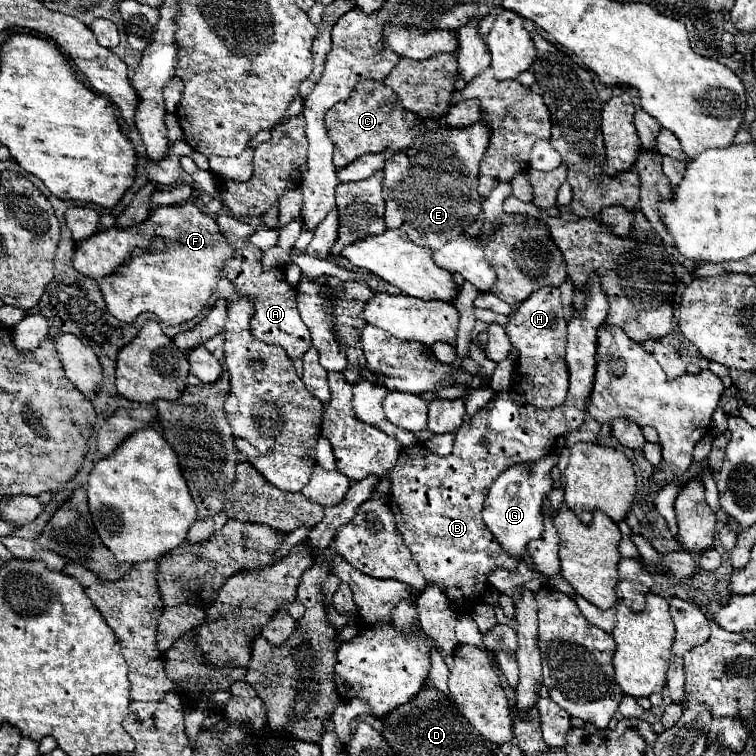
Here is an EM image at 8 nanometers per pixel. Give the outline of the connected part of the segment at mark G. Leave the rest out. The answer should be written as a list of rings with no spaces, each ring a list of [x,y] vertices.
[[[546,455],[544,459],[538,459],[534,463],[518,463],[516,467],[510,467],[504,473],[500,473],[500,477],[492,483],[484,501],[482,517],[492,535],[498,539],[498,543],[502,543],[506,551],[510,551],[510,555],[520,557],[526,551],[528,541],[538,539],[538,535],[542,535],[542,505],[548,491],[552,489],[554,481],[550,477],[550,469],[556,463],[556,455]]]

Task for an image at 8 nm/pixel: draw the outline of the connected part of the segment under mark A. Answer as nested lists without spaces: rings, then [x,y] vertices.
[[[218,215],[216,223],[220,225],[222,235],[226,235],[226,239],[232,243],[232,247],[236,249],[234,259],[226,261],[224,267],[224,275],[234,283],[234,287],[238,289],[240,297],[250,295],[254,299],[254,315],[250,319],[250,333],[254,337],[258,337],[264,343],[274,343],[280,345],[290,359],[298,359],[306,353],[306,349],[310,347],[310,331],[308,327],[302,323],[298,309],[296,309],[296,291],[294,287],[286,281],[284,269],[268,269],[262,271],[260,269],[260,259],[262,259],[262,251],[254,245],[250,245],[250,235],[256,231],[254,225],[248,225],[232,215]]]

